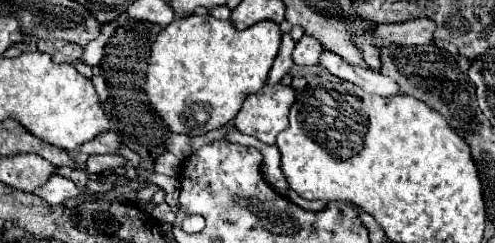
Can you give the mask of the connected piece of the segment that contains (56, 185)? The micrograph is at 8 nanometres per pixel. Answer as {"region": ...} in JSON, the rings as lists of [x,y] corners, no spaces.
{"region":[[[54,175],[54,177],[50,177],[50,181],[42,189],[34,191],[34,195],[46,199],[52,205],[60,205],[70,197],[86,197],[88,191],[80,189],[72,179],[66,179],[62,175]]]}

